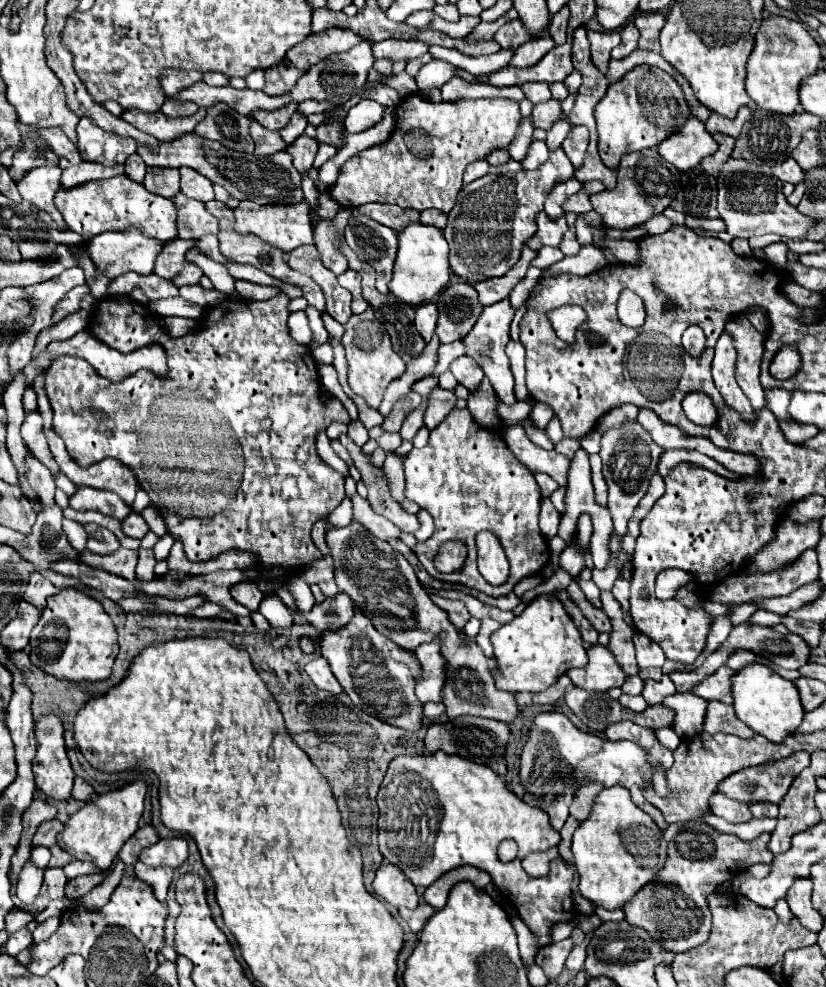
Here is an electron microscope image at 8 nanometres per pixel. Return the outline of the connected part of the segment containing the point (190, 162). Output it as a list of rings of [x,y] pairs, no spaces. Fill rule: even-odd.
[[[190,132],[184,136],[178,136],[170,142],[160,142],[158,150],[152,146],[140,146],[136,154],[148,164],[148,166],[168,166],[168,168],[180,168],[188,166],[212,180],[214,184],[224,186],[230,196],[238,200],[256,200],[256,204],[294,204],[302,200],[302,188],[300,188],[300,176],[296,168],[292,166],[292,156],[282,150],[266,158],[258,158],[256,154],[246,152],[234,152],[226,148],[220,142],[206,140],[204,136]]]

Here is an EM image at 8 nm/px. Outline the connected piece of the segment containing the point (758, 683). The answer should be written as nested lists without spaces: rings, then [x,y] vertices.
[[[748,664],[738,670],[732,678],[732,696],[734,696],[734,712],[736,716],[750,728],[754,728],[760,736],[766,736],[772,742],[782,742],[786,736],[798,728],[804,716],[804,708],[800,704],[798,690],[794,682],[784,680],[772,668],[764,664]]]

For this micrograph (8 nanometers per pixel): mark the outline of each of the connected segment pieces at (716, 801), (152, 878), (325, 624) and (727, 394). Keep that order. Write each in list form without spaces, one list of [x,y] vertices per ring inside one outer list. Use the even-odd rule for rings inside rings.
[[[714,794],[710,798],[710,810],[712,810],[712,814],[716,814],[716,816],[732,822],[732,824],[752,820],[752,812],[750,812],[748,804],[738,802],[734,798],[728,798],[724,794]]]
[[[136,862],[134,870],[140,880],[148,882],[154,888],[158,900],[160,900],[160,896],[164,896],[164,892],[168,892],[170,882],[172,882],[172,874],[174,874],[172,868],[150,868],[150,866],[144,866],[142,862]]]
[[[336,594],[332,598],[326,598],[322,604],[314,604],[310,612],[302,614],[318,632],[342,628],[342,624],[348,624],[354,616],[354,604],[346,594]]]
[[[722,332],[716,344],[716,356],[712,362],[712,378],[720,394],[724,396],[726,404],[742,414],[744,420],[754,418],[754,408],[750,406],[750,400],[744,396],[736,382],[736,348],[734,340],[728,332]]]

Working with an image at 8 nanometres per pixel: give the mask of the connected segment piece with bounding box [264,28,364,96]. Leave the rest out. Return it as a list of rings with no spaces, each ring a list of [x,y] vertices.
[[[328,28],[328,30],[324,30],[324,32],[310,34],[304,42],[296,44],[294,48],[290,48],[290,50],[288,50],[288,56],[286,56],[282,62],[278,62],[278,64],[274,64],[272,68],[266,70],[266,86],[264,86],[266,94],[270,94],[270,96],[280,96],[280,94],[292,90],[294,84],[298,82],[298,78],[304,76],[310,66],[318,64],[318,60],[324,60],[326,56],[330,56],[330,54],[334,54],[334,52],[346,52],[346,50],[350,50],[352,46],[360,44],[362,40],[364,40],[362,36],[354,34],[354,32],[348,30],[348,28]]]

